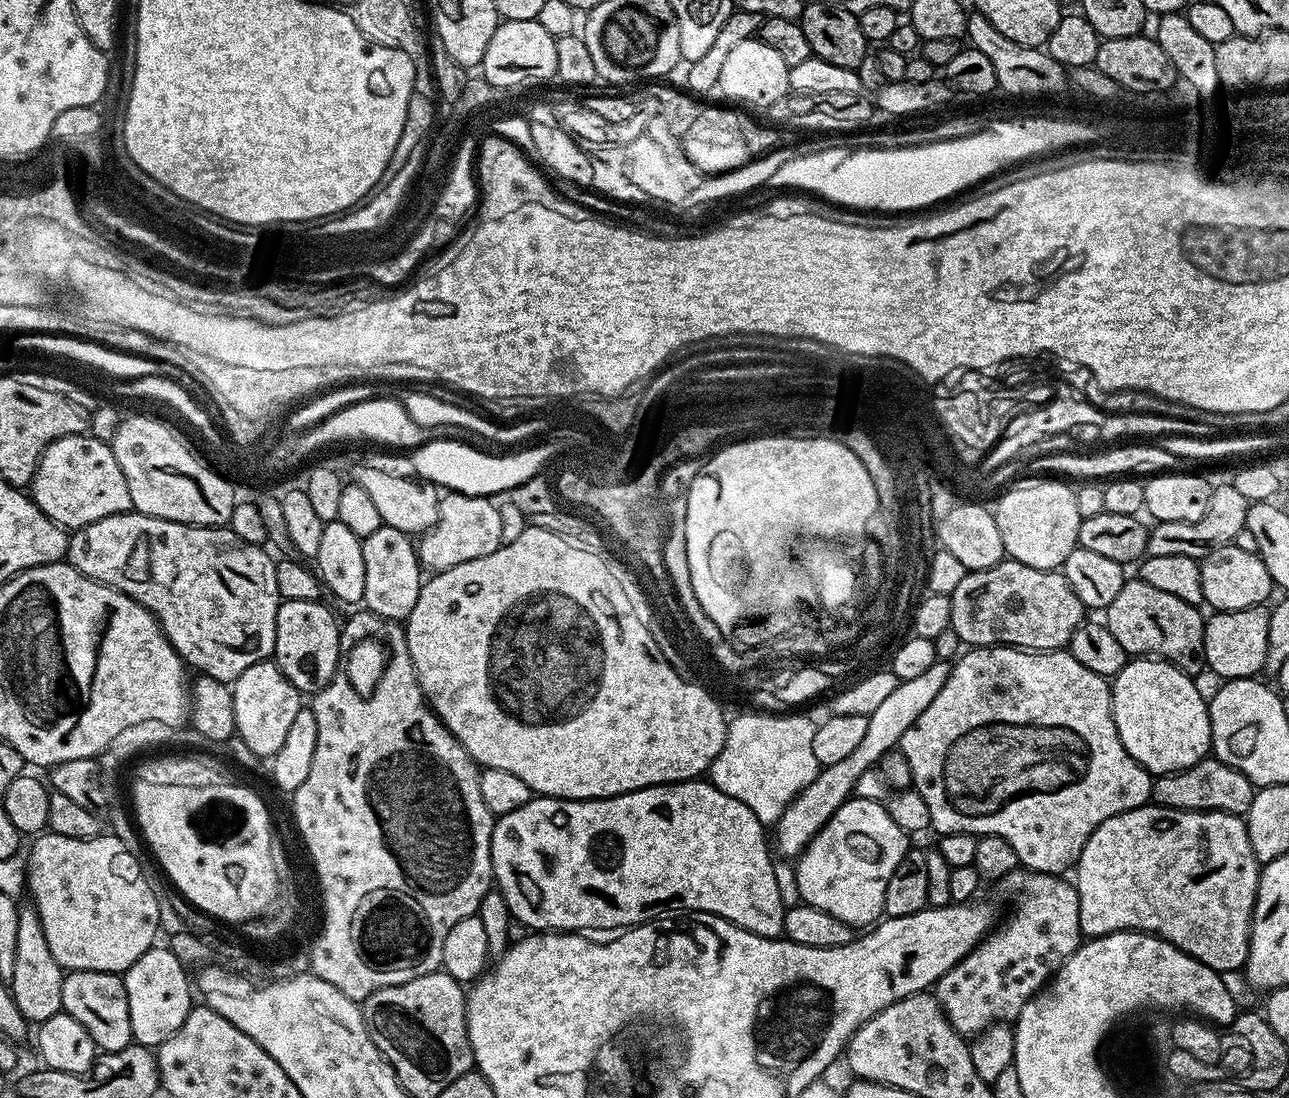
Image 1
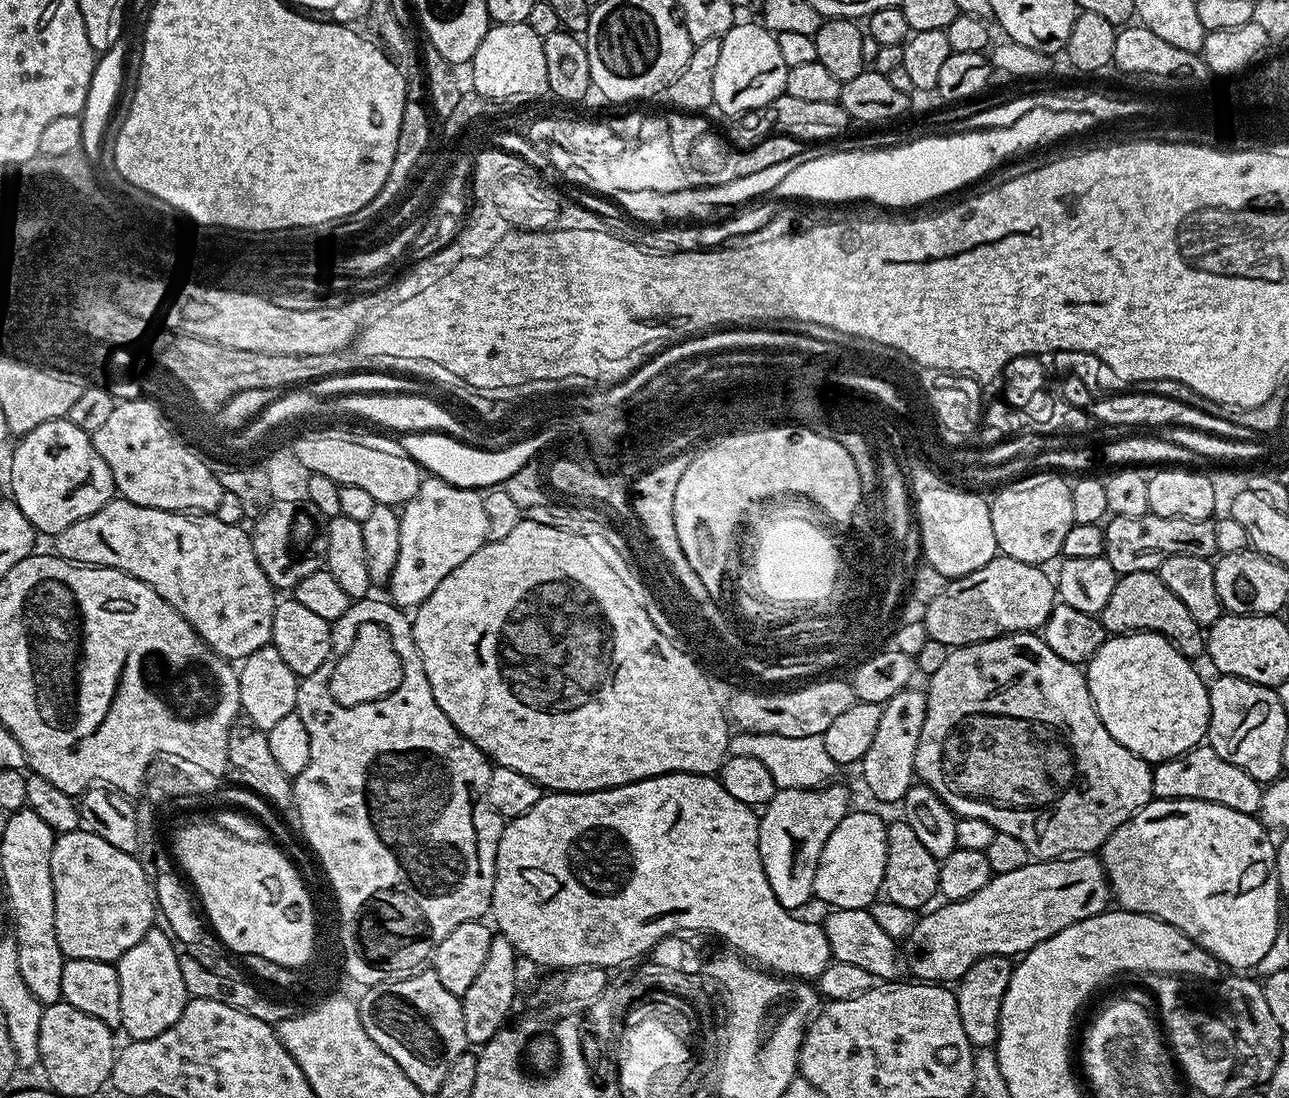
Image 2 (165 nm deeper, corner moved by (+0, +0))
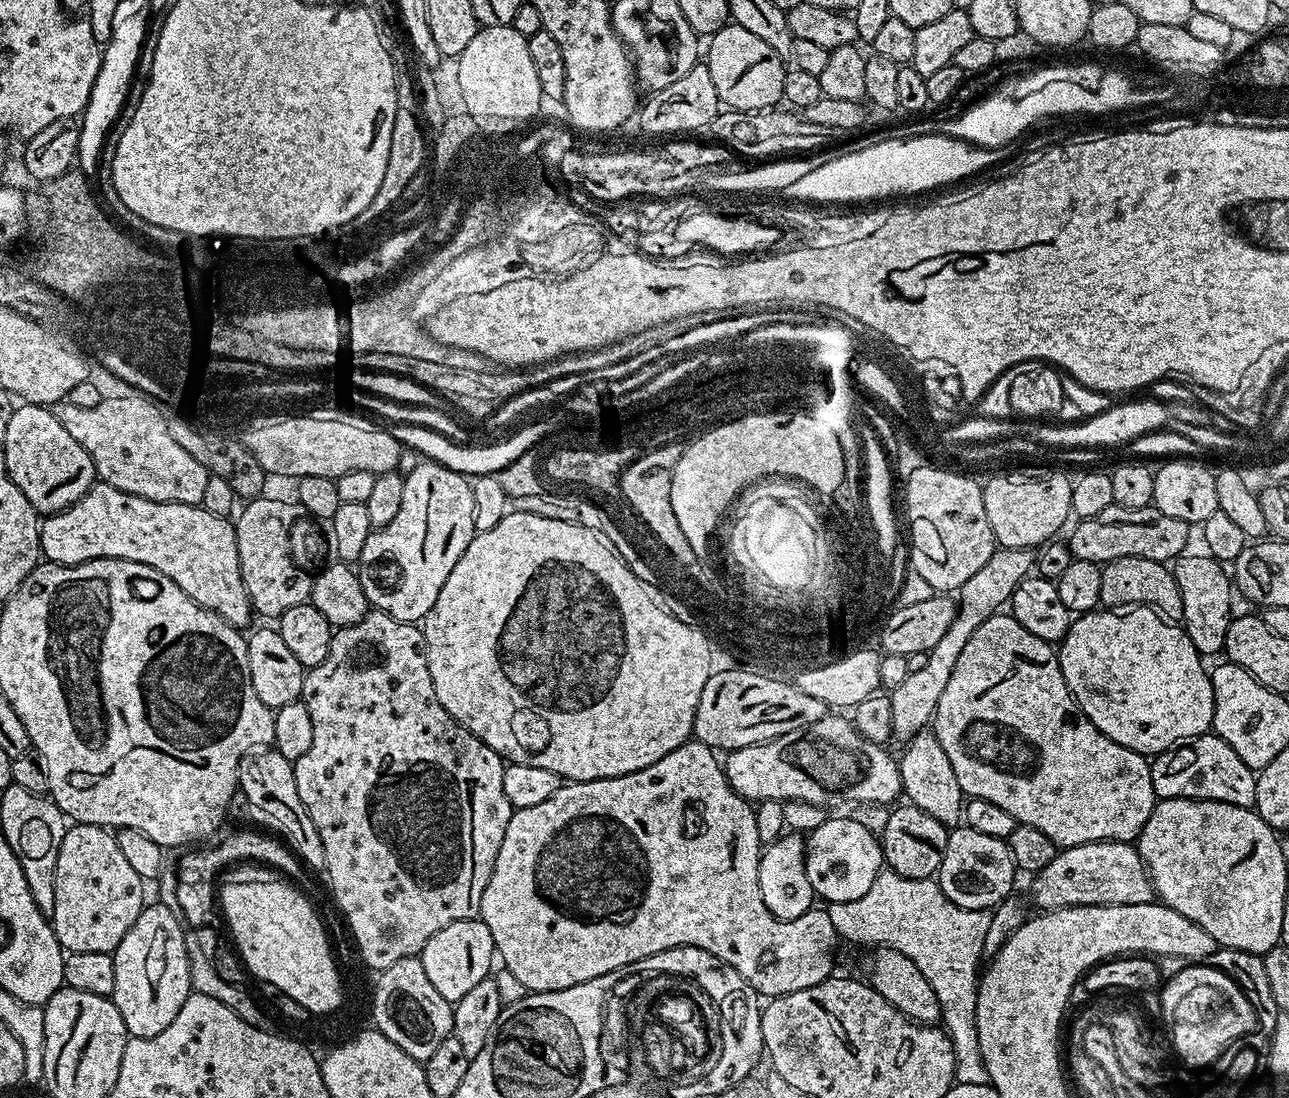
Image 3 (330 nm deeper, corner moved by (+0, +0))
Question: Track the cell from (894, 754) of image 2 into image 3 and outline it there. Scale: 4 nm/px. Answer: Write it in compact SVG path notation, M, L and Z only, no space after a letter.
M997 547L994 554L990 554L990 562L977 570L971 578L958 590L956 617L950 622L950 630L942 634L938 646L929 650L926 662L919 668L909 672L906 682L902 686L891 689L890 695L890 732L901 742L907 742L919 732L925 731L933 723L938 698L942 698L942 690L946 690L946 682L950 682L950 674L954 674L954 662L958 662L958 654L966 642L970 642L970 634L978 630L982 622L997 615L1000 608L1011 601L1018 582L1022 582L1036 567L1036 552L1030 548L1001 548Z

